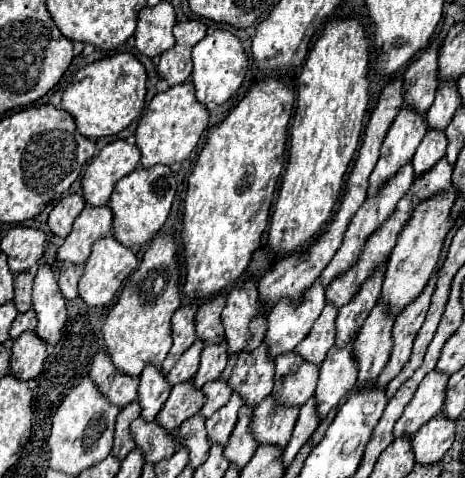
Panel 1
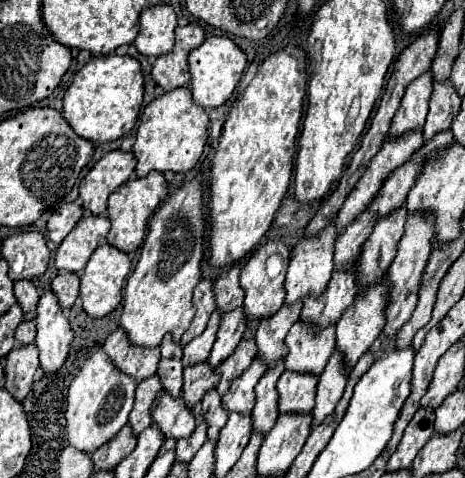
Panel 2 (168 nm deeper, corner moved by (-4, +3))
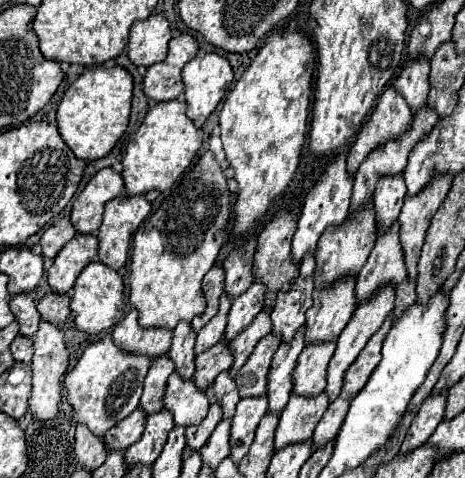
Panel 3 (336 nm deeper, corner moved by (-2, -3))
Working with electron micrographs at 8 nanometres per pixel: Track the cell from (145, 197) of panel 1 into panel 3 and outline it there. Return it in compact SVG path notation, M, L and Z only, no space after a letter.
M119 195L115 199L111 199L105 205L103 211L103 223L99 227L99 261L115 271L119 271L129 257L129 247L131 247L131 235L137 231L137 227L149 217L151 213L151 203L143 197L127 197L127 195Z

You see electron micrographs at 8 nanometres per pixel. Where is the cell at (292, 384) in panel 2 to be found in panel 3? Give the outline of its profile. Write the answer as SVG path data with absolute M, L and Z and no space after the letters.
M335 341L309 343L301 351L299 363L293 371L293 393L311 397L325 391L327 365L333 353L335 353Z

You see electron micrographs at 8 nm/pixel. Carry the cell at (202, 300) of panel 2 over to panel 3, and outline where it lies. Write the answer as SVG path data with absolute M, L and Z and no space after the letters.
M215 265L215 267L211 267L209 269L209 273L205 275L205 279L203 279L203 291L205 291L205 299L207 299L207 307L205 307L205 311L201 313L201 315L197 315L193 321L191 321L191 325L193 325L193 329L195 331L199 331L199 329L203 329L205 327L205 323L207 321L211 321L211 317L217 313L217 309L219 309L219 297L221 297L221 293L223 293L223 267L221 265Z

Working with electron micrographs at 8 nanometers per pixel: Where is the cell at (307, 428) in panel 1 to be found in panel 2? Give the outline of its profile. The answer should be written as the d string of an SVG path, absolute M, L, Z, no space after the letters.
M333 353L329 359L329 365L325 367L325 373L321 373L317 383L315 407L311 411L311 417L313 417L311 427L321 425L333 413L335 405L343 395L345 381L347 381L347 373L341 373L341 369L337 369L337 353Z

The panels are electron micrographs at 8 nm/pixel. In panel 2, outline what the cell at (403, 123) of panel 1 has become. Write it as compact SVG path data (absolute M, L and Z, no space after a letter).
M429 71L417 77L417 81L409 83L405 97L401 101L401 109L393 117L393 125L389 137L397 139L411 131L421 131L425 125L425 117L429 111L429 97L431 97L431 77Z

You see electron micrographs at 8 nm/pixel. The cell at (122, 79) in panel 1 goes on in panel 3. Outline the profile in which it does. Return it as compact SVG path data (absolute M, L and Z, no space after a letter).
M87 67L83 75L71 83L57 109L57 129L61 139L77 159L97 161L105 157L125 133L131 113L133 77L123 67Z

